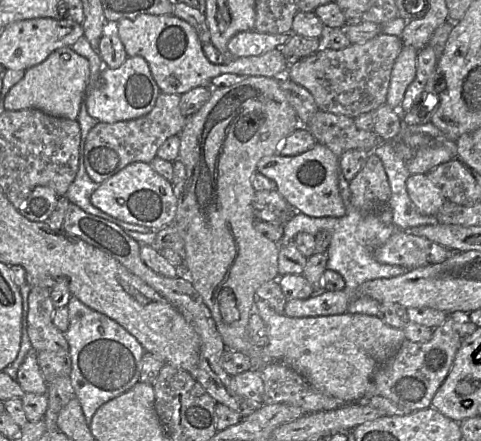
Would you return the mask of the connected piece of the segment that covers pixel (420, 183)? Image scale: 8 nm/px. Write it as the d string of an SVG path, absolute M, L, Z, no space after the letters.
M413 174L406 180L407 194L415 209L423 216L436 216L447 201L427 174Z

